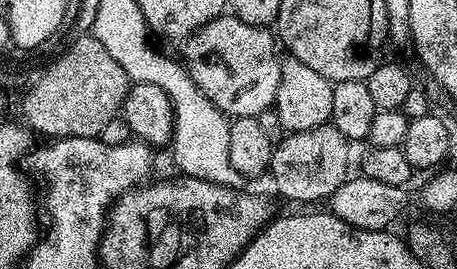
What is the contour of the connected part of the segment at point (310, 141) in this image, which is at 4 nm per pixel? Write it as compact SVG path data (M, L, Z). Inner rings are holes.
M326 122L318 129L302 129L283 136L285 139L275 144L272 149L272 166L270 176L272 183L276 186L276 191L284 199L293 199L296 203L308 203L304 205L314 205L318 199L326 201L350 177L348 171L348 147L350 141L338 133L338 129L332 126L331 122Z

